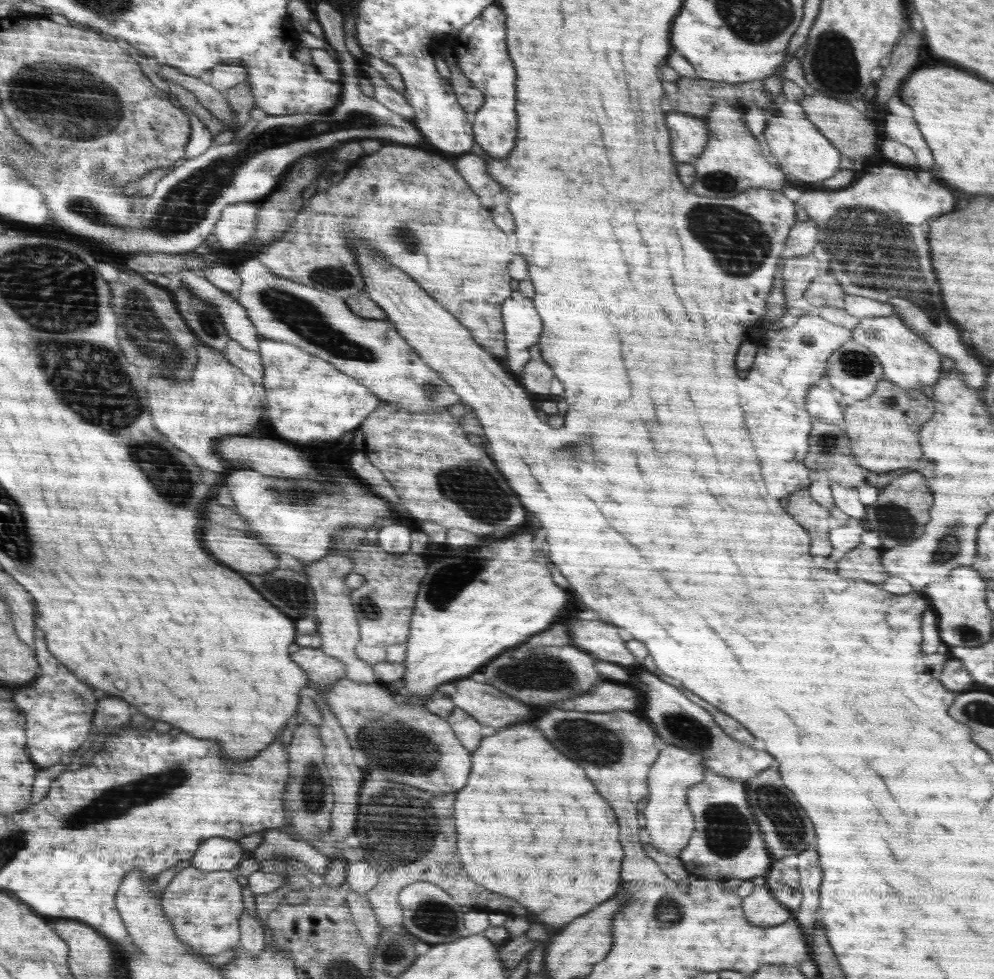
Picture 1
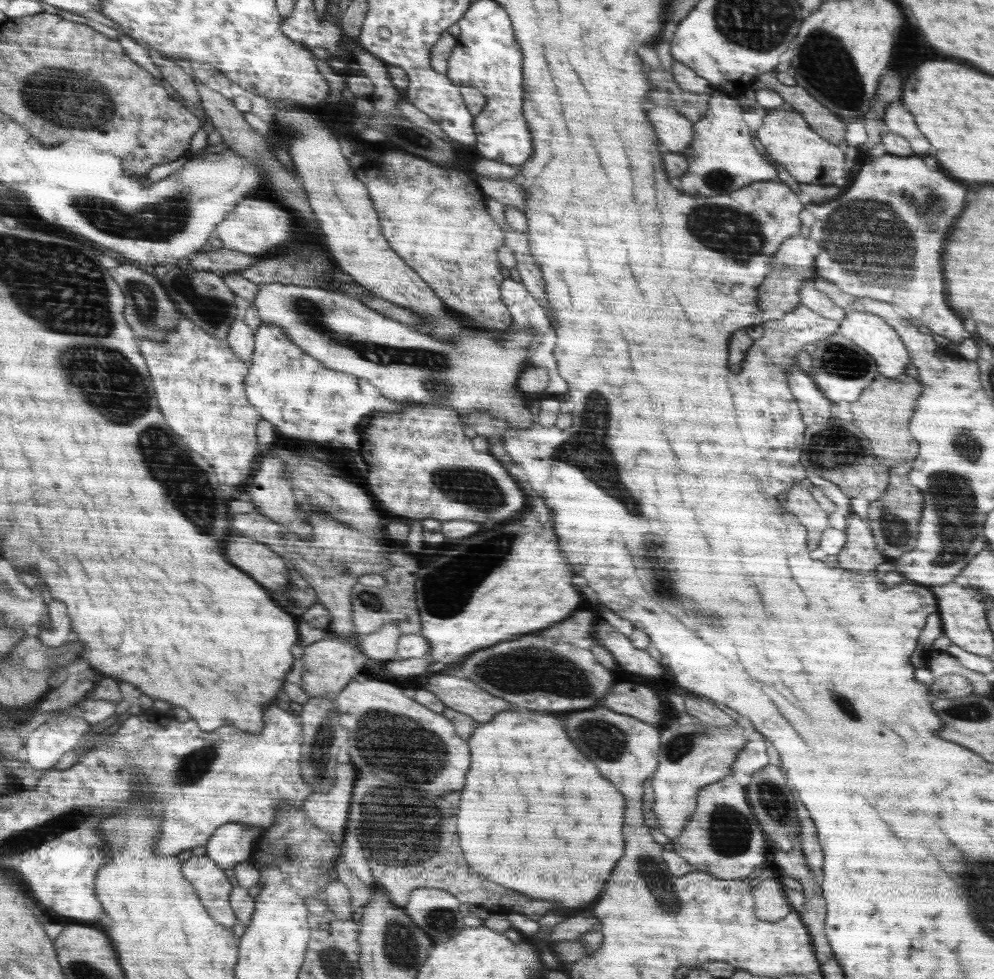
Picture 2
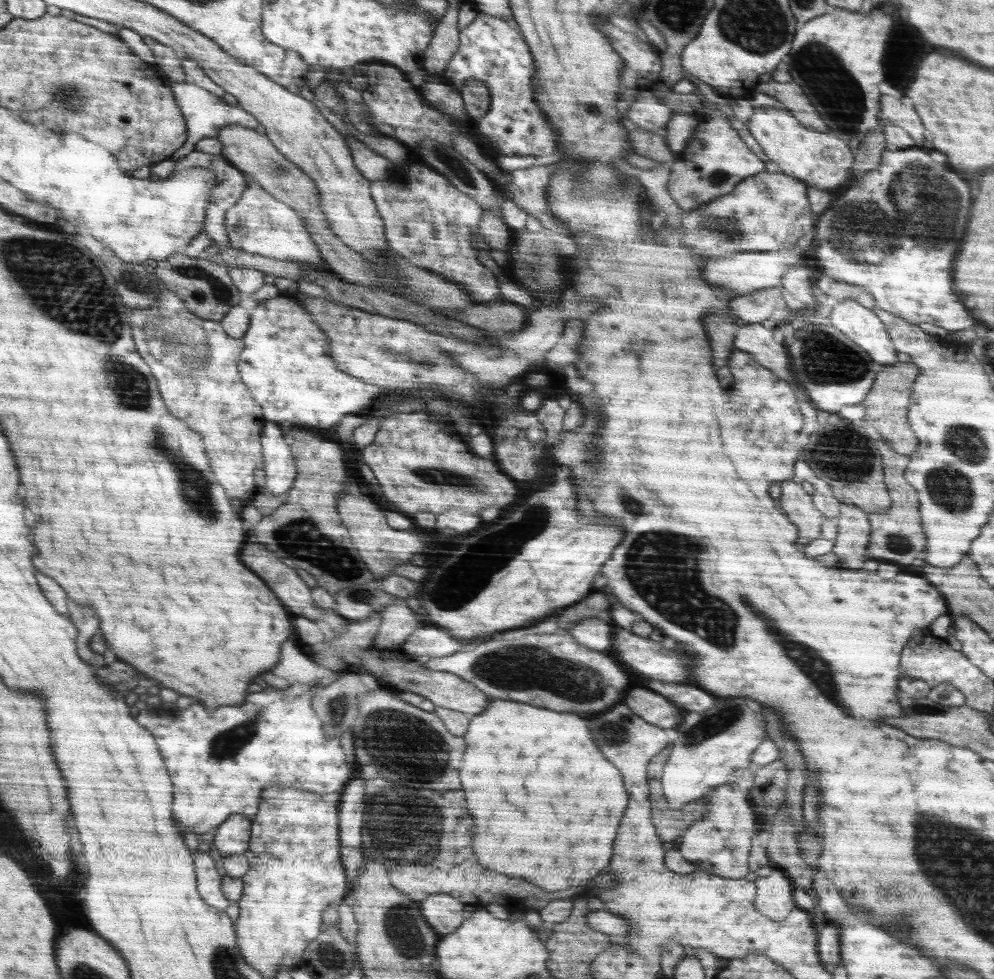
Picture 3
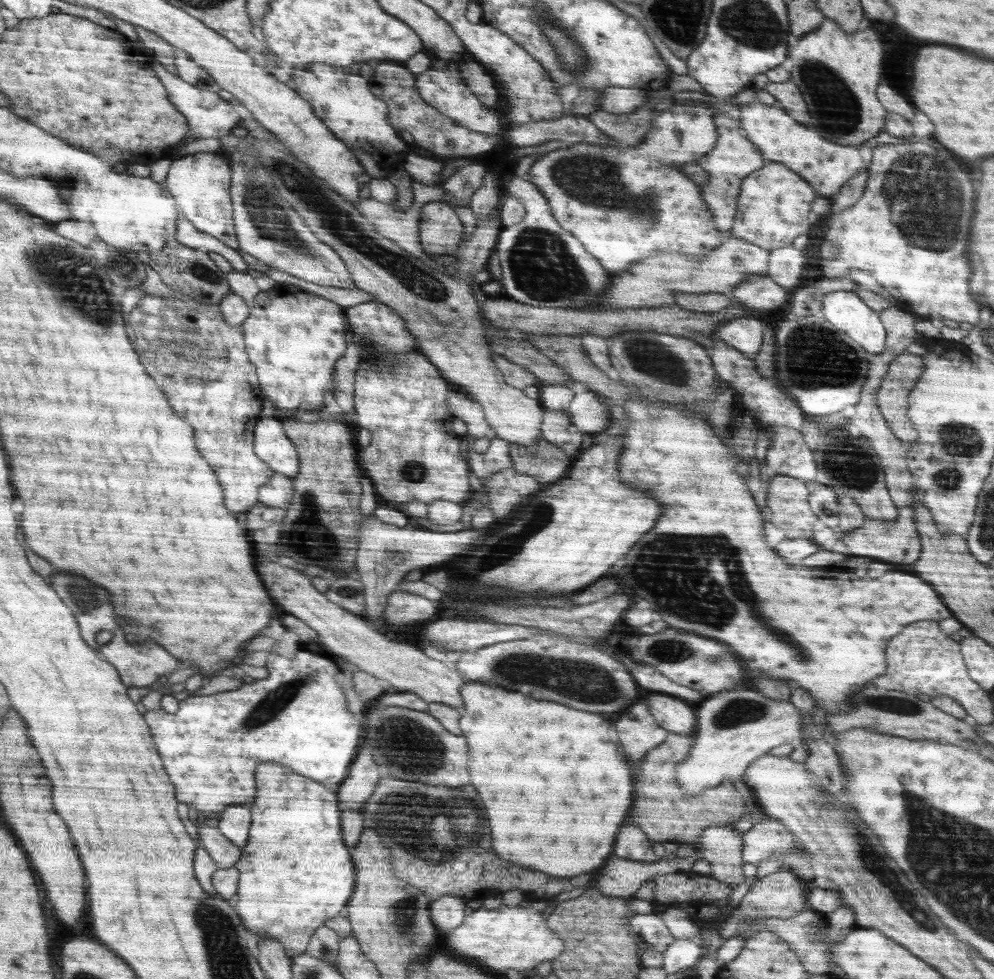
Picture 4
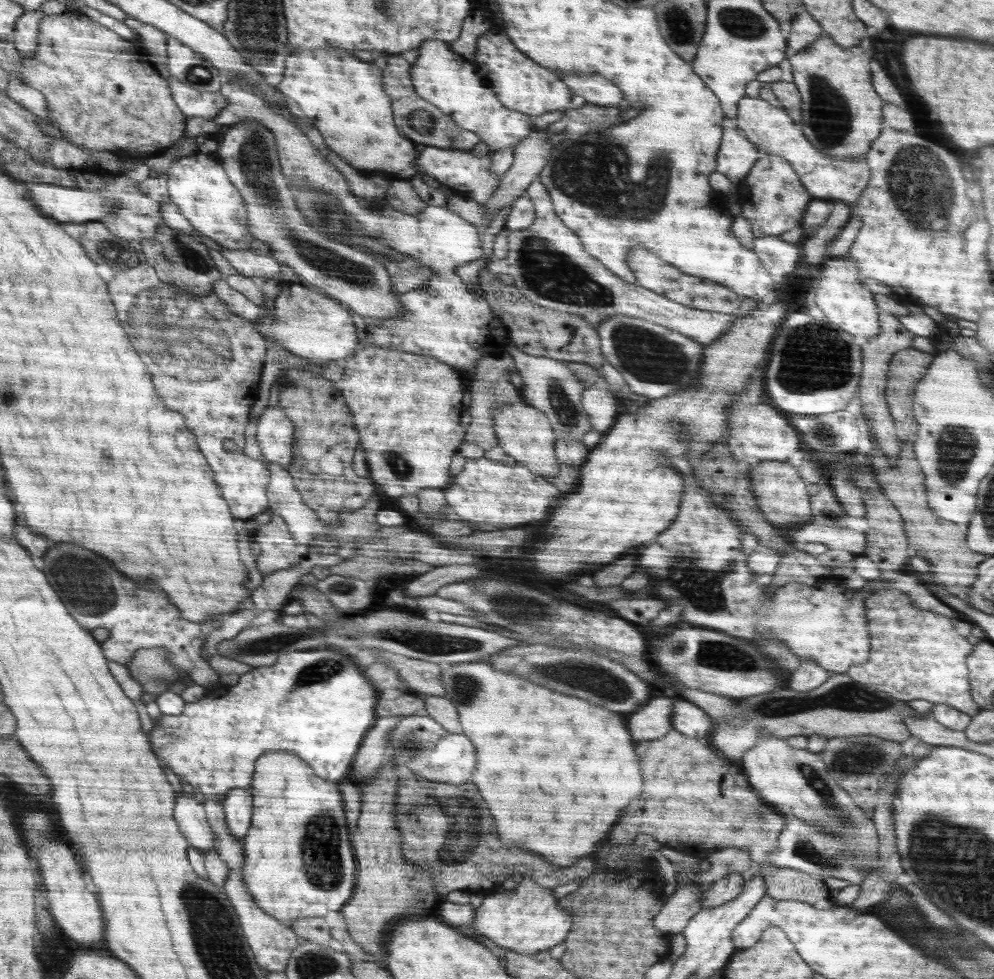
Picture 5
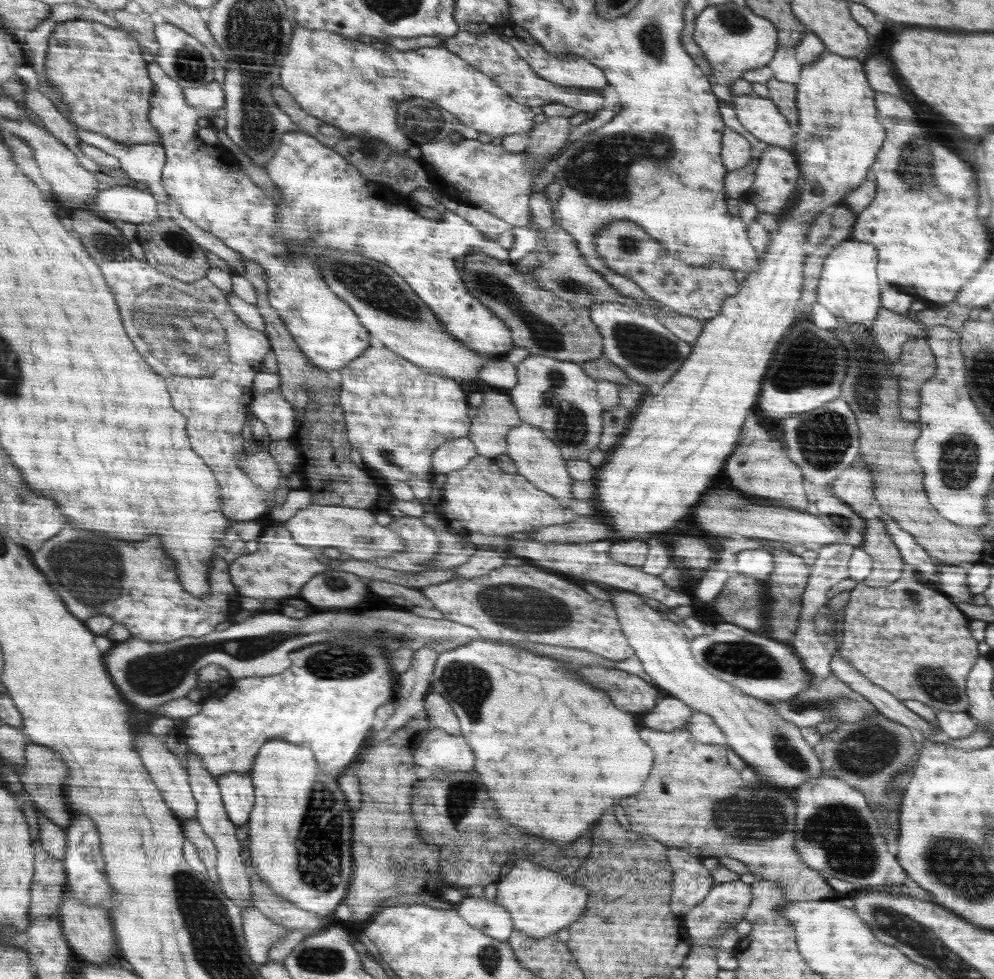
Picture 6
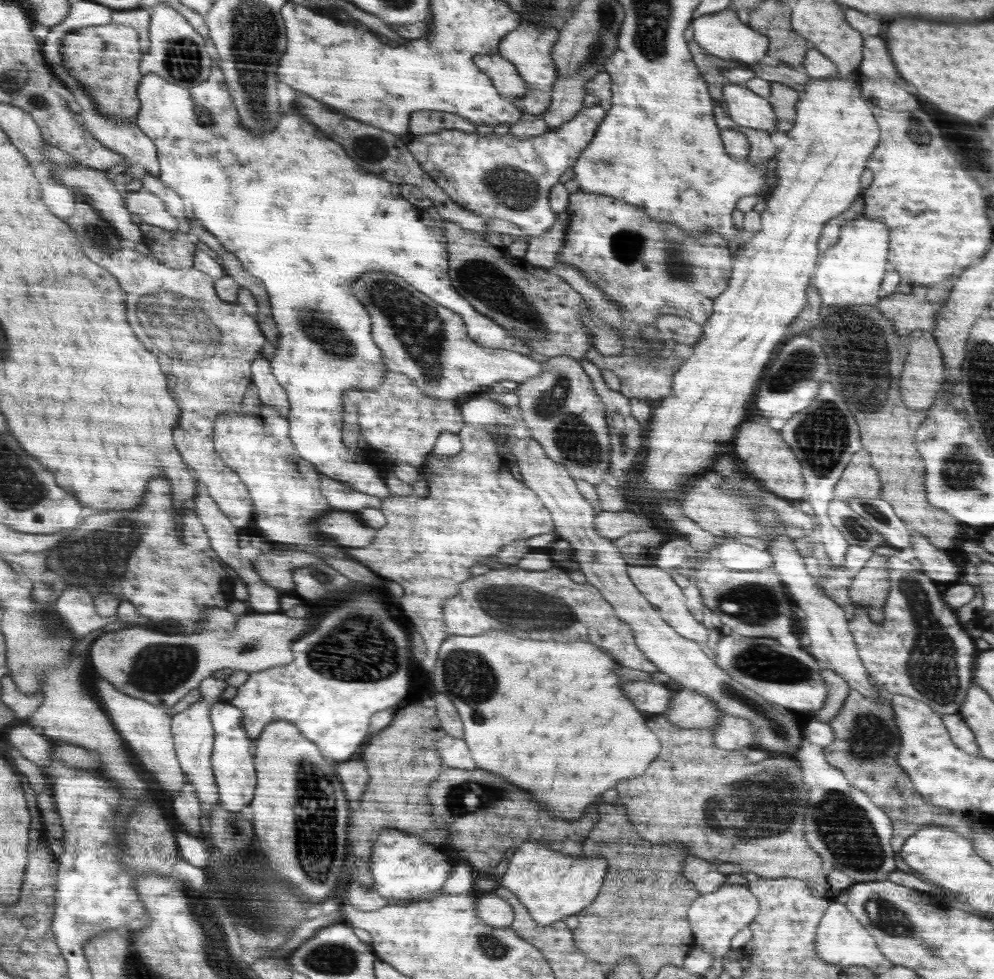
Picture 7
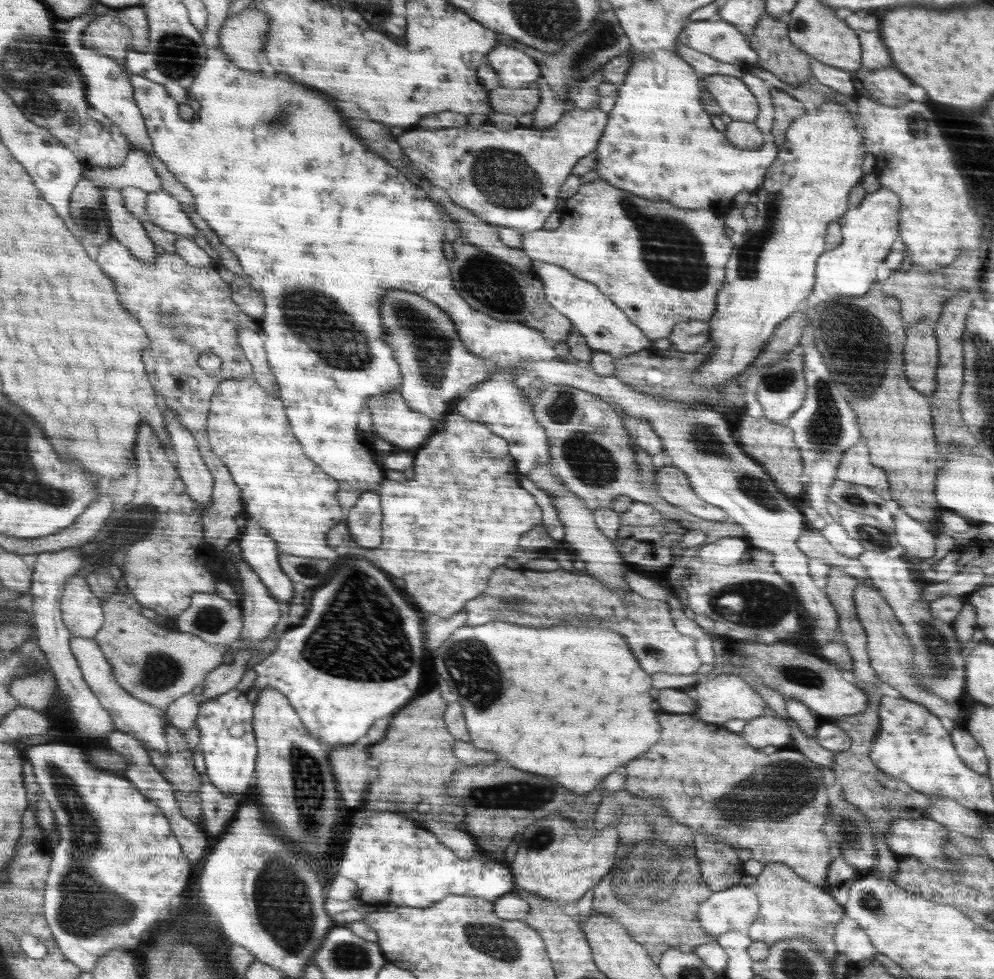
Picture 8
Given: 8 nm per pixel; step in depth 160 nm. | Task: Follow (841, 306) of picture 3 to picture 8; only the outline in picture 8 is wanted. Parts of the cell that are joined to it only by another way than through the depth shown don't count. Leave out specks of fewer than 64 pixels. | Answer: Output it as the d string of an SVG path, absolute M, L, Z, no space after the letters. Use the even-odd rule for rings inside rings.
M878 189L868 193L854 208L838 219L842 226L842 244L820 256L820 282L810 304L832 300L834 296L862 296L876 282L878 264L890 254L890 246L898 236L900 200L890 190ZM854 216L854 218L852 218Z

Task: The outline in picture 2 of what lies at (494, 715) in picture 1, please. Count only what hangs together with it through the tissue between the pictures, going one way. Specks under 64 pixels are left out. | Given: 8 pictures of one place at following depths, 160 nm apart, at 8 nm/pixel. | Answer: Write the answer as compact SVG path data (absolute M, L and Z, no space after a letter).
M429 673L415 683L415 687L433 692L448 708L471 716L476 722L488 722L494 714L510 710L510 702L476 686L470 680L456 678L449 673Z

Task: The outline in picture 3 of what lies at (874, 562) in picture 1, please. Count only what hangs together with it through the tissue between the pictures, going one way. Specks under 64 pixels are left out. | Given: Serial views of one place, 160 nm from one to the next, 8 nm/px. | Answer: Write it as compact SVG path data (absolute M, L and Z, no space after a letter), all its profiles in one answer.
M841 503L838 519L838 538L834 554L840 558L840 566L858 570L864 564L864 550L868 548L870 523L868 513L856 505Z

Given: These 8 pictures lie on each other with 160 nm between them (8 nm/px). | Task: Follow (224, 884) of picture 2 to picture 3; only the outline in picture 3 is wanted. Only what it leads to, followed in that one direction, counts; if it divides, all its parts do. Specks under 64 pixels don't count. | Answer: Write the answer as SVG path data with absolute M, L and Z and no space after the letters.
M196 851L195 870L198 875L198 891L208 904L225 911L229 901L222 889L222 876L210 853Z

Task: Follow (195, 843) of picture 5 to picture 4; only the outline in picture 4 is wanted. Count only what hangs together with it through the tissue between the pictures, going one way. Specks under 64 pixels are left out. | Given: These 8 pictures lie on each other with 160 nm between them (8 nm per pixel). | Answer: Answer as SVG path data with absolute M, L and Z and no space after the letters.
M195 824L198 828L199 845L208 852L218 869L234 867L239 861L241 847L230 842L218 827Z

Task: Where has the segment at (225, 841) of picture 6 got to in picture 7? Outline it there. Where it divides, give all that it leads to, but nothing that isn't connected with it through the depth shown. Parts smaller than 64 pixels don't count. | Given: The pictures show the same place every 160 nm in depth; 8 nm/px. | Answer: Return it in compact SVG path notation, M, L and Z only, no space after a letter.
M214 677L206 678L198 686L201 692L201 699L192 704L188 709L171 717L171 733L177 759L181 769L185 772L186 778L195 786L197 797L199 798L200 808L206 812L208 820L209 812L219 804L219 796L214 780L214 773L211 765L211 754L213 751L214 731L209 717L211 706L222 700L227 683L224 680L217 680Z

